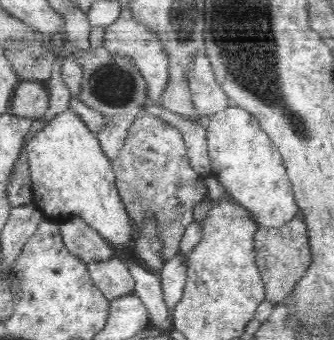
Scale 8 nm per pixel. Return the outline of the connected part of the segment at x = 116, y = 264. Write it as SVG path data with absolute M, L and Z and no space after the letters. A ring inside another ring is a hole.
M113 256L111 259L89 262L87 271L93 283L108 300L134 293L135 280L129 273L127 264L121 259Z

